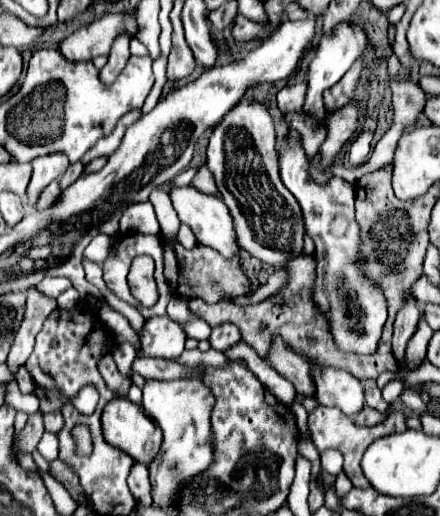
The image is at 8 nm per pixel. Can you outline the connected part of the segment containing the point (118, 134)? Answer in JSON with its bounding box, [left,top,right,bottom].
[83,109,141,165]

